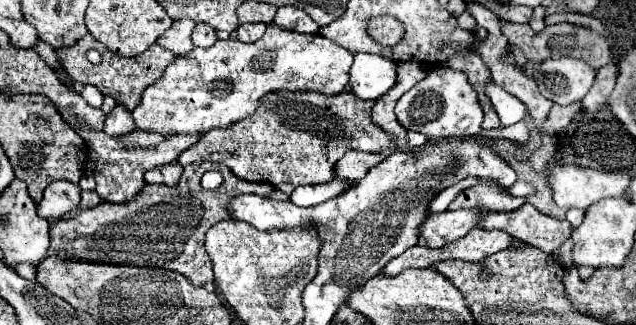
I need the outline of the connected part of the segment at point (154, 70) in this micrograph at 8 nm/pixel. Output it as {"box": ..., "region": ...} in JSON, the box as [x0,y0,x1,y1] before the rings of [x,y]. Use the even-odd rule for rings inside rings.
{"box":[57,41,175,111],"region":[[[81,41],[73,47],[65,47],[65,49],[57,51],[57,59],[59,59],[61,67],[67,71],[67,75],[73,77],[75,83],[97,87],[103,95],[111,95],[117,105],[123,105],[129,111],[133,111],[133,107],[137,107],[137,103],[141,101],[141,91],[145,91],[145,87],[149,83],[153,83],[153,79],[157,79],[157,75],[161,75],[161,71],[175,59],[175,55],[171,51],[165,51],[157,43],[151,45],[149,51],[141,53],[137,57],[121,57],[97,43],[97,51],[103,57],[103,61],[99,65],[93,65],[87,61],[87,57],[85,57],[87,51],[89,51],[87,45]]]}

